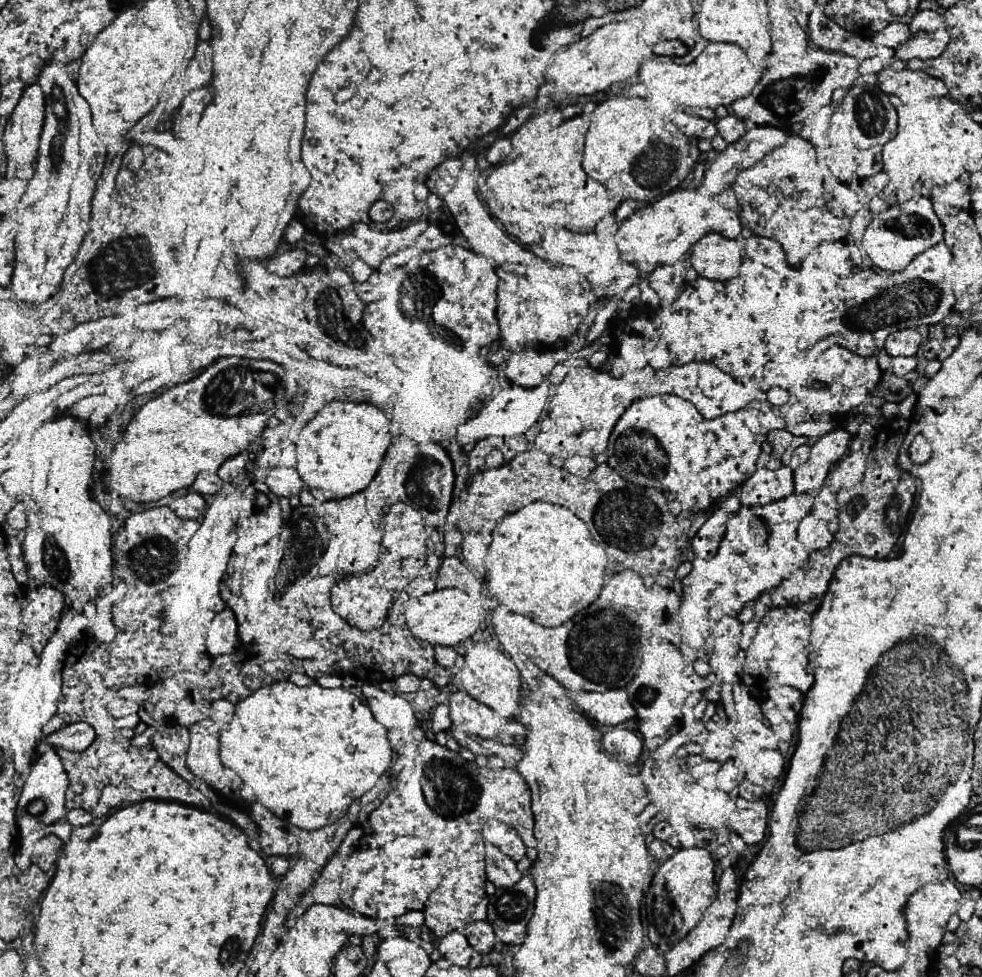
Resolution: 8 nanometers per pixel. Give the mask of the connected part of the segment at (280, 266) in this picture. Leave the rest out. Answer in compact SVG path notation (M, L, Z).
M287 250L271 258L271 262L267 262L267 270L277 276L291 276L301 270L303 260L305 260L305 250Z

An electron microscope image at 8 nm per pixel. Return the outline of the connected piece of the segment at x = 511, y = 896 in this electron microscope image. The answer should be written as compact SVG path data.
M525 874L515 886L497 888L487 904L487 922L503 944L521 944L527 936L527 920L533 914L535 886Z

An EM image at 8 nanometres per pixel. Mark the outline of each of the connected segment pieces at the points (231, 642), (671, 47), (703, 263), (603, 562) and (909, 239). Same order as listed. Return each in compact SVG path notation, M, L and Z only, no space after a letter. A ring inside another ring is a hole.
M221 610L215 614L215 618L209 622L207 634L205 634L205 648L211 656L219 654L231 654L237 648L237 620L231 610Z
M663 40L655 46L651 46L651 52L657 56L685 56L687 46L681 40Z
M709 232L693 246L693 268L705 278L731 280L739 274L741 262L741 244L717 232Z
M531 502L521 510L507 514L493 532L491 552L487 556L487 586L491 594L511 612L529 616L541 626L557 626L587 608L601 592L605 566L609 564L605 548L593 540L587 524L563 506L549 502Z
M915 196L907 202L887 208L885 212L873 214L873 220L865 228L861 238L861 248L869 260L885 272L901 272L917 254L935 246L943 238L943 224L933 212L933 204L925 196Z

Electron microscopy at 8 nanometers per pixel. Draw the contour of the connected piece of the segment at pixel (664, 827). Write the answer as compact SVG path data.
M659 822L659 824L655 824L655 838L661 840L661 842L671 844L673 848L681 848L681 842L679 842L675 830L669 826L669 822Z

